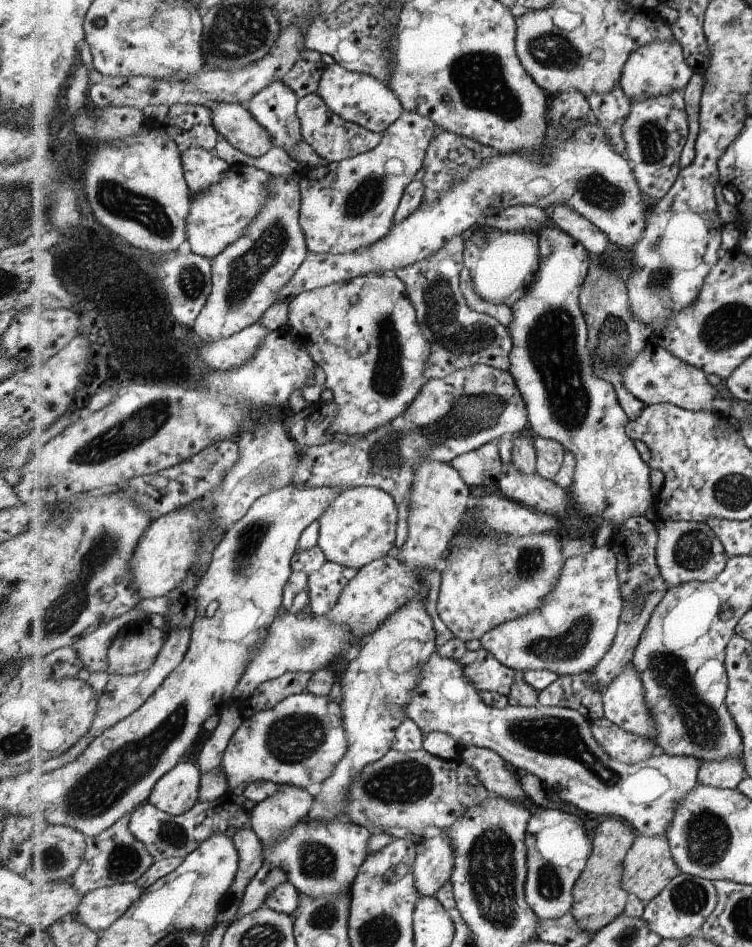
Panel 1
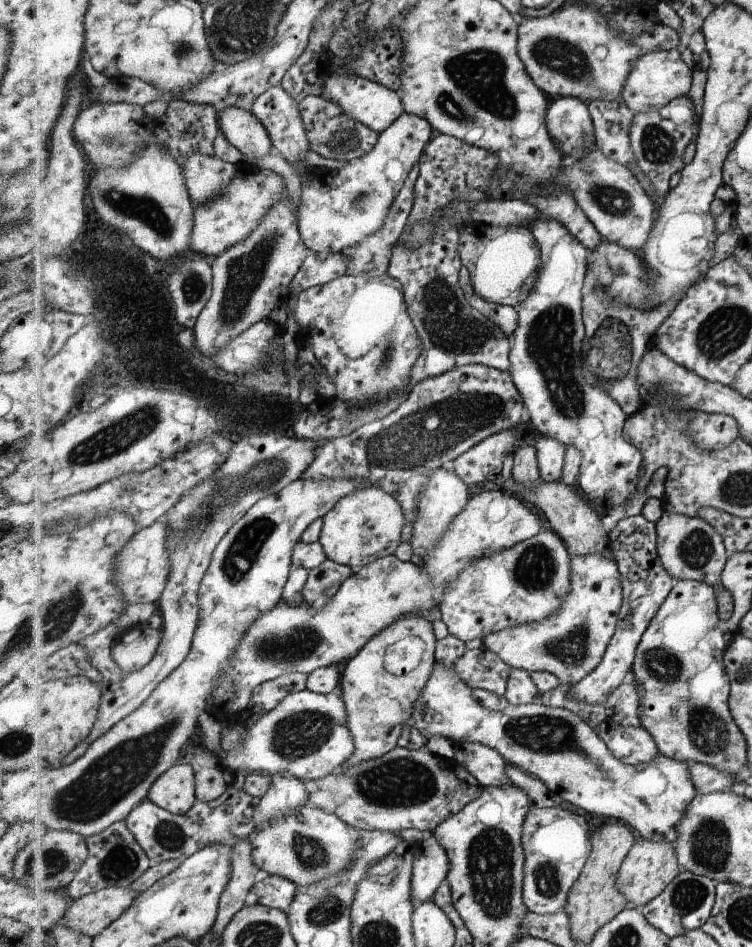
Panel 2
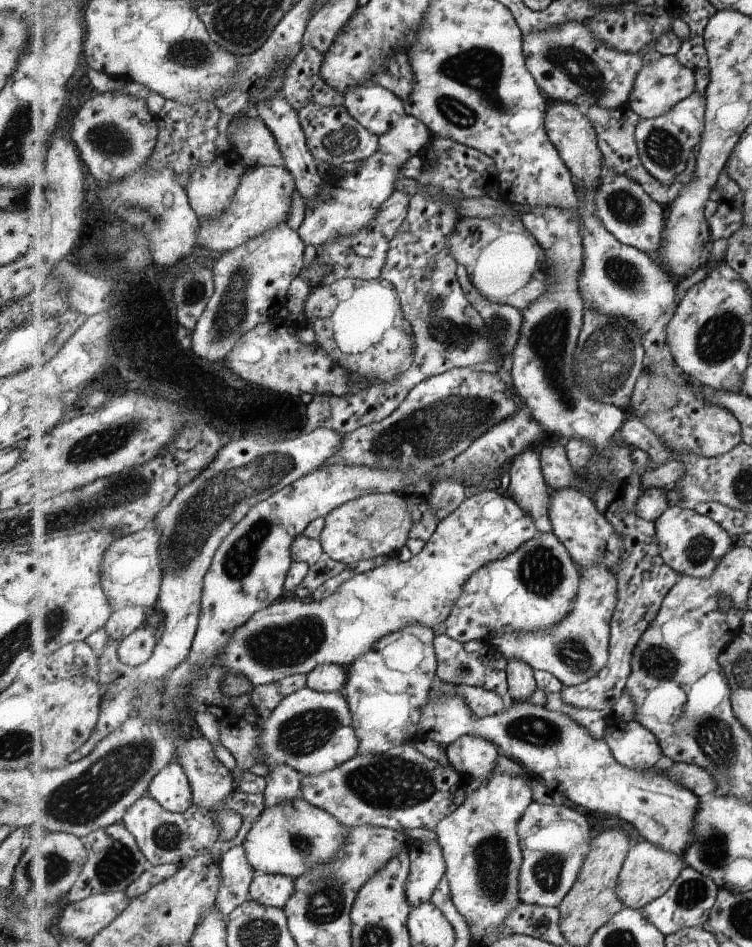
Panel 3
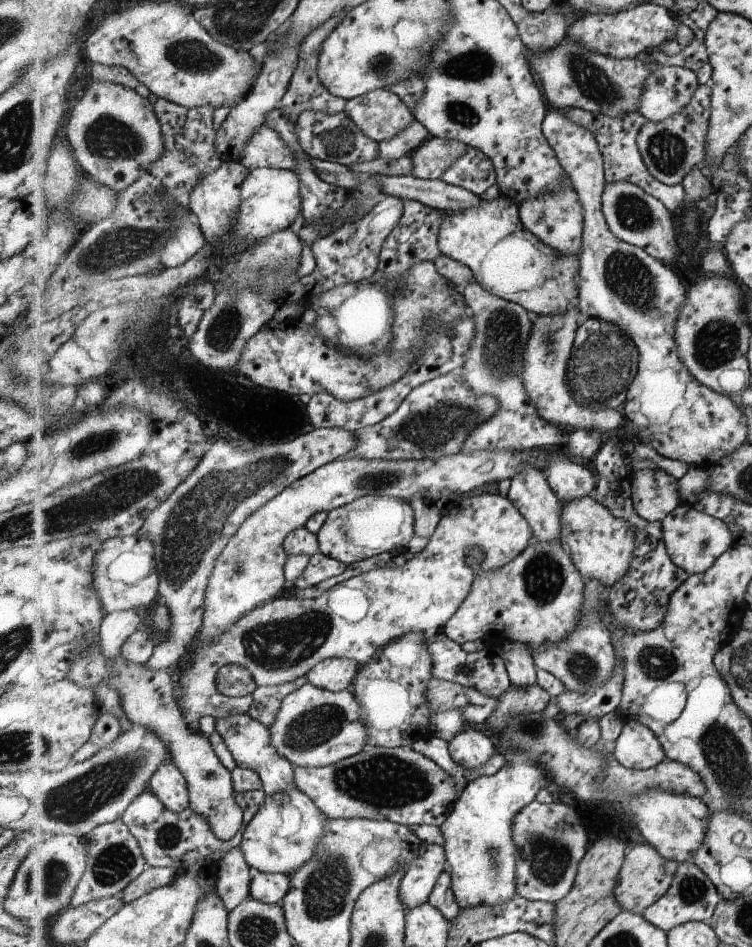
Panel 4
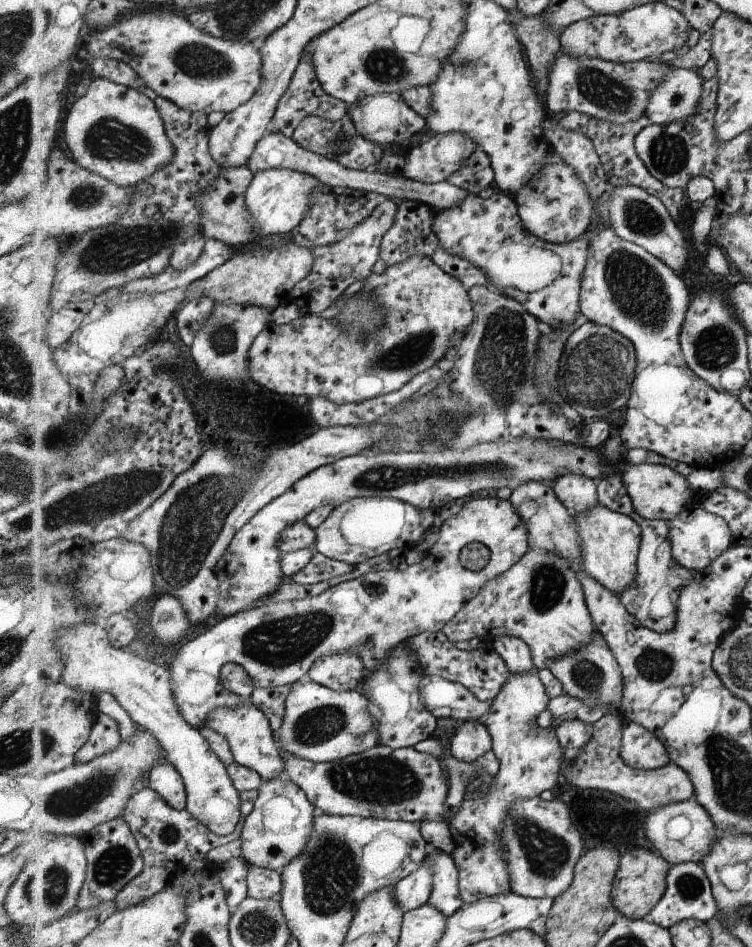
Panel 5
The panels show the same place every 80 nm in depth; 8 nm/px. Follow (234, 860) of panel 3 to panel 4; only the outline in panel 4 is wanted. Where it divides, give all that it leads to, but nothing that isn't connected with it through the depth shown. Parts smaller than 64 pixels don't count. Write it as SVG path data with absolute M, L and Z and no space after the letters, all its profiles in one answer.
M240 848L229 851L219 864L216 890L227 912L231 913L250 897L252 868Z

